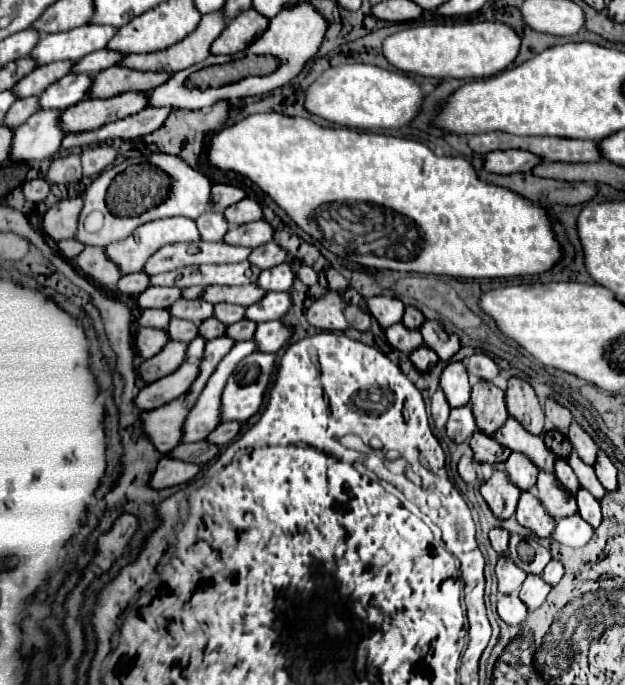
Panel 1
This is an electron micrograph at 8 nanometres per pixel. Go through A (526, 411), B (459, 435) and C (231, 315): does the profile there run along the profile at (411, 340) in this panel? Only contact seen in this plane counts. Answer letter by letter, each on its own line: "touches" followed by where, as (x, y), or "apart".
A: apart
B: apart
C: apart

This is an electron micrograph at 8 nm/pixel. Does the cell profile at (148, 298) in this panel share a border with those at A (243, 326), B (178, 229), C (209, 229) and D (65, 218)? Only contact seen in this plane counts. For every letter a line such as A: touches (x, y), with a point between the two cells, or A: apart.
A: apart
B: apart
C: apart
D: apart

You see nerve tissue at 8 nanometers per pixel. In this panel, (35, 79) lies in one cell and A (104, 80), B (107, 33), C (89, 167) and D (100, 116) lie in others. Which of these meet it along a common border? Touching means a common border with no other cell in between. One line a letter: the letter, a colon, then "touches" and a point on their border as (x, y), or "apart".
A: apart
B: touches (56, 61)
C: apart
D: apart

